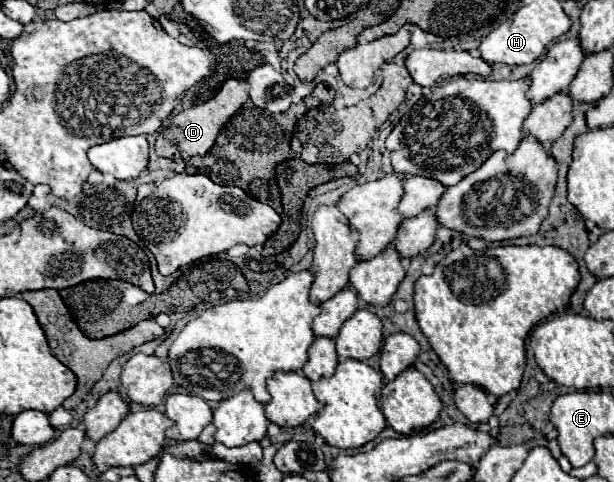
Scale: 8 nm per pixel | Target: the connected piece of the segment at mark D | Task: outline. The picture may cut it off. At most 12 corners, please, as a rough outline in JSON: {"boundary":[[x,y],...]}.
{"boundary":[[227,79],[213,99],[179,111],[157,131],[157,155],[189,159],[213,147],[247,99]]}

